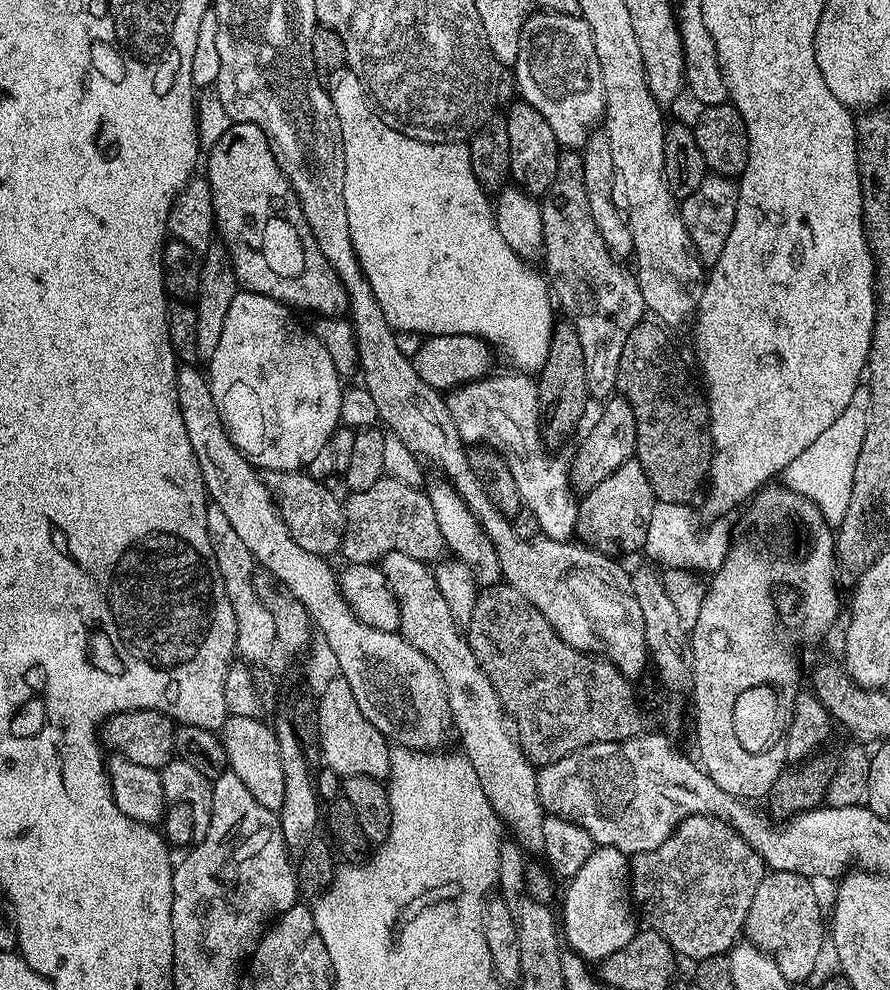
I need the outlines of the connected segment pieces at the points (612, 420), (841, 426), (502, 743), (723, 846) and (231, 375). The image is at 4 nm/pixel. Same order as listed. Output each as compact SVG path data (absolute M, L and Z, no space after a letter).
M616 394L603 401L604 409L600 417L592 424L592 429L580 440L576 454L570 458L570 475L572 487L577 493L583 494L594 490L598 482L614 474L622 462L633 459L636 455L636 439L638 430L634 422L634 410L630 402L623 396Z
M867 387L856 388L850 406L842 410L842 414L838 414L838 422L834 422L834 426L827 430L822 430L816 441L811 446L806 446L806 450L802 450L802 454L798 454L798 458L794 458L794 462L790 462L790 466L786 466L782 473L783 483L789 489L796 489L796 480L804 480L803 495L808 497L812 492L816 492L816 497L811 503L820 507L825 525L839 526L850 506L850 494L854 486L854 466L858 466L862 438L866 438L869 406L870 394Z
M391 552L379 561L378 567L384 571L386 582L390 590L394 590L394 598L398 602L400 611L400 635L404 636L414 650L422 650L430 662L438 670L438 674L444 683L444 689L448 695L448 709L452 715L452 728L460 735L459 747L462 755L468 759L470 766L474 766L474 774L478 774L478 782L482 782L482 790L490 802L490 806L496 812L501 825L506 829L513 841L524 849L525 853L543 853L542 822L546 815L544 807L538 798L538 786L536 785L537 769L524 751L521 750L516 738L515 731L509 721L508 715L504 713L502 702L490 686L490 678L486 678L486 670L478 666L478 658L468 645L467 635L462 631L461 625L454 618L446 598L442 598L442 590L438 590L435 571L425 561L418 558L410 558L410 554L398 554Z
M691 816L677 824L675 830L670 834L670 838L666 838L666 842L662 842L662 846L658 846L653 852L640 852L631 857L630 891L639 915L642 920L642 915L644 915L644 920L648 923L645 925L651 931L659 932L662 938L666 938L666 942L670 944L677 957L684 959L685 956L690 962L697 962L711 956L723 956L737 943L738 937L744 931L744 922L746 914L750 910L750 902L754 902L754 893L758 890L758 882L762 882L765 875L766 865L764 859L743 840L740 833L736 832L735 829L725 824L724 821L717 820L714 816Z
M239 291L222 326L218 350L206 364L208 385L214 394L214 406L222 418L232 445L257 469L295 472L307 469L309 462L329 447L332 436L342 424L342 375L315 331L303 328L295 320L293 309L257 292Z

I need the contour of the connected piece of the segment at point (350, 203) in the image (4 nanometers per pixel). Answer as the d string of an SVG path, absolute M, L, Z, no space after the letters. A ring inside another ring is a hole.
M347 66L331 73L330 80L344 147L342 198L346 198L350 238L386 322L396 332L419 332L425 337L476 335L512 356L513 369L524 374L539 373L554 331L554 297L547 279L541 273L539 276L499 234L489 193L474 178L467 143L427 144L386 126L383 116L370 103L364 83Z

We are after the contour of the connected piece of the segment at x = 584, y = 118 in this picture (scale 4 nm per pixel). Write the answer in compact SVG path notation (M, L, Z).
M533 12L524 24L514 71L516 84L524 95L521 96L523 103L534 106L534 110L546 118L561 149L583 149L605 117L602 70L598 70L594 38L584 19L571 12Z

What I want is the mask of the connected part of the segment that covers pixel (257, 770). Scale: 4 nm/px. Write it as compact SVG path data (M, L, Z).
M229 716L222 729L222 739L228 767L250 790L258 806L279 813L282 797L286 795L286 777L282 774L282 754L278 746L276 729L271 723L263 724L263 719L254 716Z

